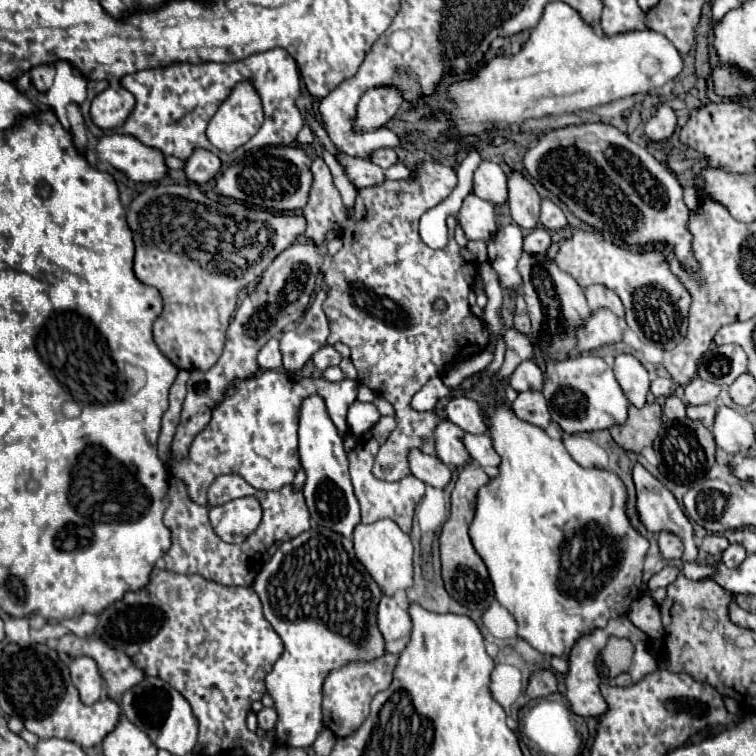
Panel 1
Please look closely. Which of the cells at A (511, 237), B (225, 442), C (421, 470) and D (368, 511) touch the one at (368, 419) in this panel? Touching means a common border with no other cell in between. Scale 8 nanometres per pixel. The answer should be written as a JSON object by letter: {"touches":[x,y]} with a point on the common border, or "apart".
{"A":"apart","B":{"touches":[346,415]},"C":"apart","D":{"touches":[370,427]}}

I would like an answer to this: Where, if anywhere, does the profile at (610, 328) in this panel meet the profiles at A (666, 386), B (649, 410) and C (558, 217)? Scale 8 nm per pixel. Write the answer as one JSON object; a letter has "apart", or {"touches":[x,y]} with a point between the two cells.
{"A":"apart","B":"apart","C":"apart"}

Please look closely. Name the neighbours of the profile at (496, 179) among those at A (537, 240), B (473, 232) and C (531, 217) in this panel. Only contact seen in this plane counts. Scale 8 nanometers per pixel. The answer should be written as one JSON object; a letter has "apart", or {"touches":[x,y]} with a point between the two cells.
{"A":"apart","B":{"touches":[485,199]},"C":{"touches":[507,188]}}

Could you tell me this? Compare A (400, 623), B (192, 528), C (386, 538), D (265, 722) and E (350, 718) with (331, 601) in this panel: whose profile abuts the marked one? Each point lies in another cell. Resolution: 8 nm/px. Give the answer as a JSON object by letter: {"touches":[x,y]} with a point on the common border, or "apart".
{"A":{"touches":[377,622]},"B":{"touches":[259,570]},"C":{"touches":[365,567]},"D":{"touches":[277,716]},"E":{"touches":[336,669]}}

